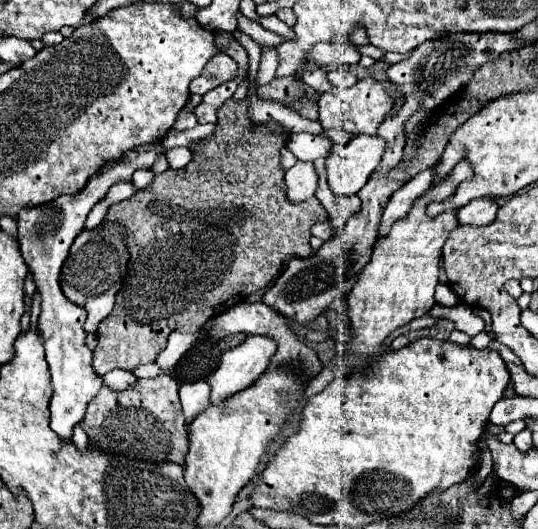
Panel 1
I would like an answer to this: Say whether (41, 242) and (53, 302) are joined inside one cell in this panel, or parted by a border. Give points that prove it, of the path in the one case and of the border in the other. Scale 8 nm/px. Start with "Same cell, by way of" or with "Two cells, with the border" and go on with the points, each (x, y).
Same cell, by way of (39, 273)

